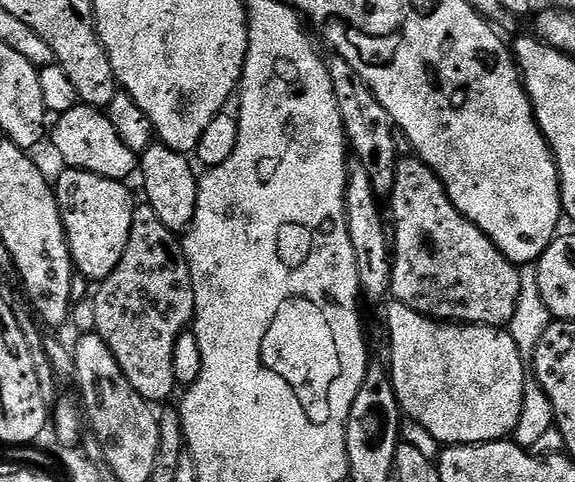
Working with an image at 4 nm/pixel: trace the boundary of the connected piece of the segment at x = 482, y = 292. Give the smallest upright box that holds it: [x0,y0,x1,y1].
[391,156,521,326]

